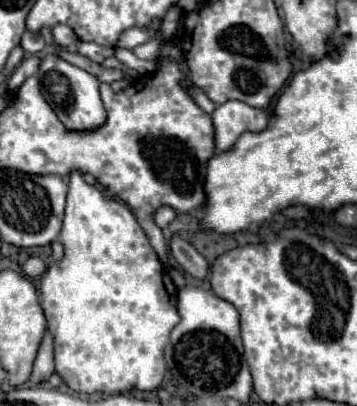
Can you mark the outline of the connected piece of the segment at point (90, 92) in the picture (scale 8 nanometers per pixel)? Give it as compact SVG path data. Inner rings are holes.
M48 54L48 56L44 56L44 60L40 64L38 78L44 88L42 94L44 94L46 102L50 104L50 108L56 112L56 116L68 130L92 132L92 130L98 130L100 126L104 126L106 110L104 110L104 104L102 104L102 98L98 92L100 80L94 74L68 64L66 60L62 60L56 54Z

